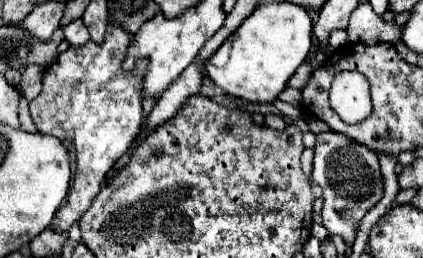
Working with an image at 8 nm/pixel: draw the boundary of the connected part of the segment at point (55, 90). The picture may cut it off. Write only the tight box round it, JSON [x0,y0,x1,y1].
[29,24,143,212]

